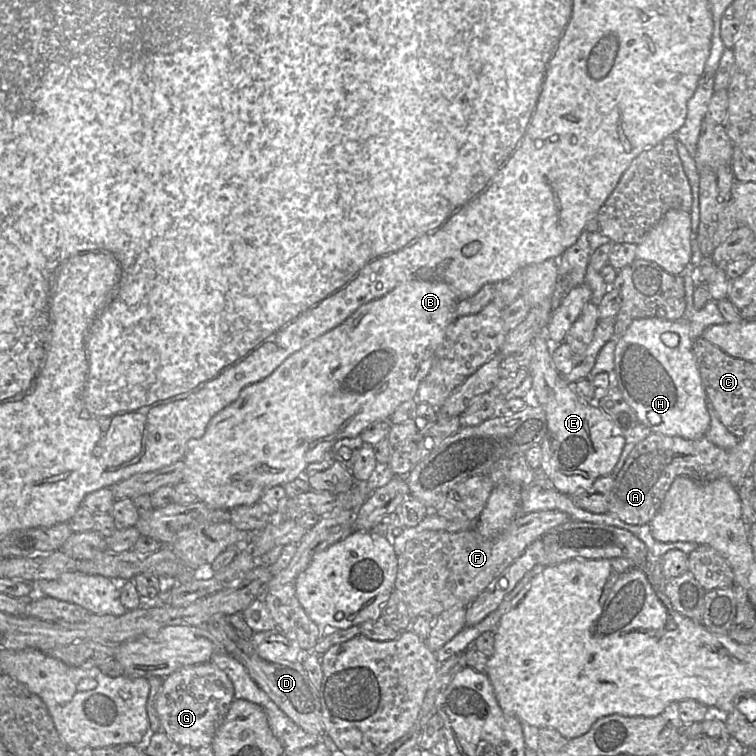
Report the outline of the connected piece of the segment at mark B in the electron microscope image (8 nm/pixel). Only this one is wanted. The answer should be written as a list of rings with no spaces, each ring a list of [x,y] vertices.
[[[415,280],[399,285],[381,298],[362,305],[342,324],[291,355],[271,375],[262,381],[244,388],[235,401],[217,412],[209,421],[204,434],[190,442],[183,458],[185,470],[182,481],[187,483],[198,501],[205,503],[211,508],[231,510],[237,506],[249,506],[259,502],[265,488],[285,485],[303,476],[306,467],[315,461],[321,460],[327,451],[332,451],[333,445],[338,440],[359,436],[363,430],[374,422],[389,420],[401,403],[415,398],[420,382],[428,374],[432,366],[435,351],[442,343],[447,327],[458,318],[456,315],[458,301],[460,300],[457,299],[450,286],[446,283]]]

